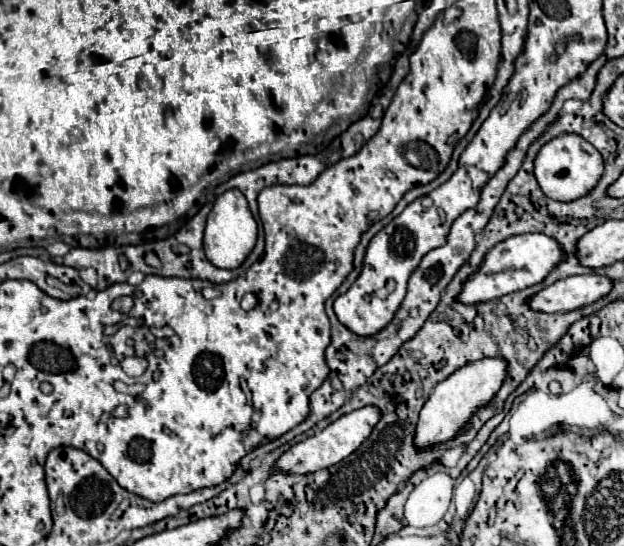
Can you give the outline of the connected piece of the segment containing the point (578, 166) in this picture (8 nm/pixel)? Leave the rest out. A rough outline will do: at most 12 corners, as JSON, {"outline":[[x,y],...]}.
{"outline":[[564,134],[540,148],[534,174],[558,202],[586,196],[604,160],[590,142]]}

